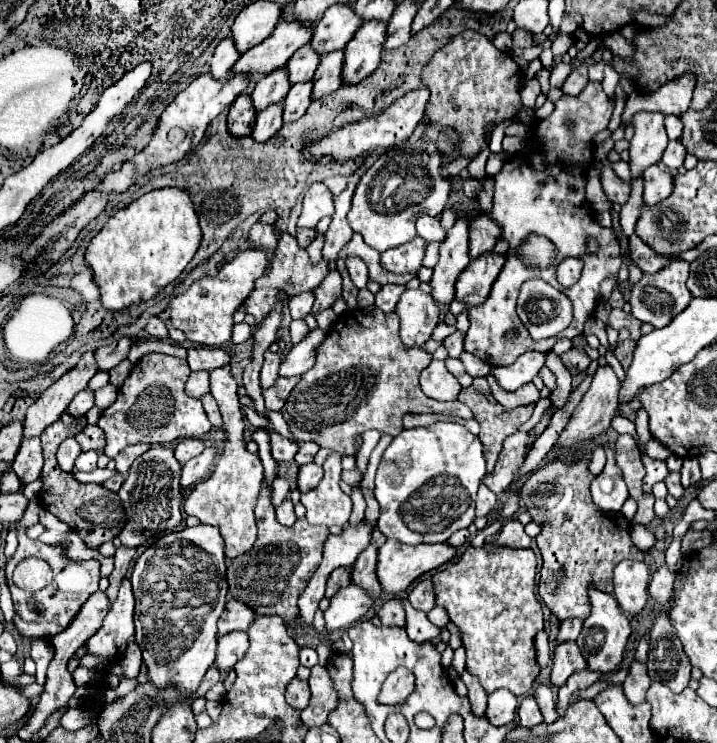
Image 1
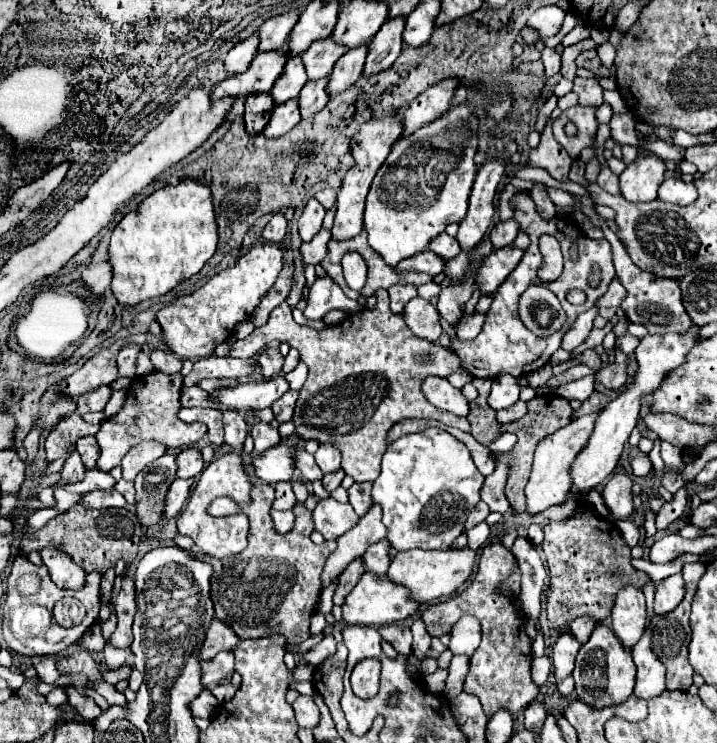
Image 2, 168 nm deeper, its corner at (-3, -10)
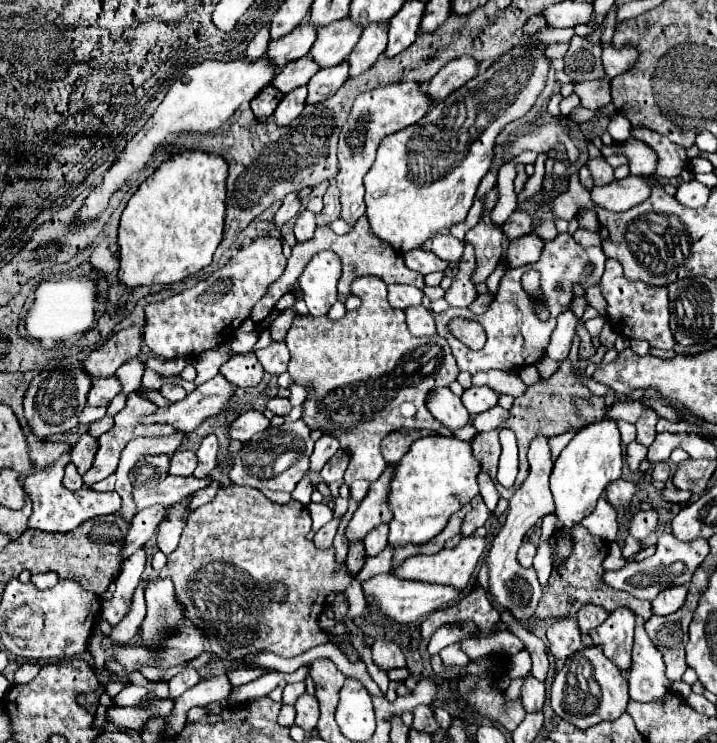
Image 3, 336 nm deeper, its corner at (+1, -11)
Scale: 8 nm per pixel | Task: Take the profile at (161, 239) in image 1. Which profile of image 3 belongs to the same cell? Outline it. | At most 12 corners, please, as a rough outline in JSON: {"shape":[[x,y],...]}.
{"shape":[[180,149],[130,197],[126,287],[174,283],[222,241],[228,163]]}

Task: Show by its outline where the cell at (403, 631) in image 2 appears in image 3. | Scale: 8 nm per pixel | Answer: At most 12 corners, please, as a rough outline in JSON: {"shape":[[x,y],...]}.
{"shape":[[378,639],[372,659],[382,671],[406,667],[402,649]]}

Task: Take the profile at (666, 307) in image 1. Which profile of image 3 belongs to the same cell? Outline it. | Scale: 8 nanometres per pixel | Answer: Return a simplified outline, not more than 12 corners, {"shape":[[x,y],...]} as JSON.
{"shape":[[608,259],[600,289],[614,331],[674,347],[666,287]]}

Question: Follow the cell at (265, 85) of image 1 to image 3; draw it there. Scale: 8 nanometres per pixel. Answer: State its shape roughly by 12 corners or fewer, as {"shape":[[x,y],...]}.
{"shape":[[310,55],[290,61],[272,85],[282,93],[306,85],[318,63]]}

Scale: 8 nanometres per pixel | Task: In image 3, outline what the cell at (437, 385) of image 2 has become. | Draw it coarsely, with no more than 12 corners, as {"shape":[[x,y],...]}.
{"shape":[[448,387],[430,391],[426,407],[450,431],[470,413]]}

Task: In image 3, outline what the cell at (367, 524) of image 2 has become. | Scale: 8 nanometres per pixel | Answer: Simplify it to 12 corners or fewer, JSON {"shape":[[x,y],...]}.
{"shape":[[390,463],[370,485],[346,529],[348,541],[364,539],[390,523]]}

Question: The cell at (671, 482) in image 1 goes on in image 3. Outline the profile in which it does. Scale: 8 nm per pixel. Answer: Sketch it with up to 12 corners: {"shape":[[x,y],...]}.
{"shape":[[656,463],[652,467],[652,477],[656,481],[670,479],[670,465]]}

